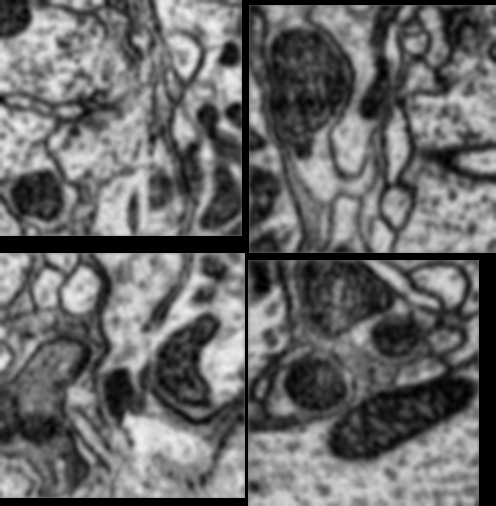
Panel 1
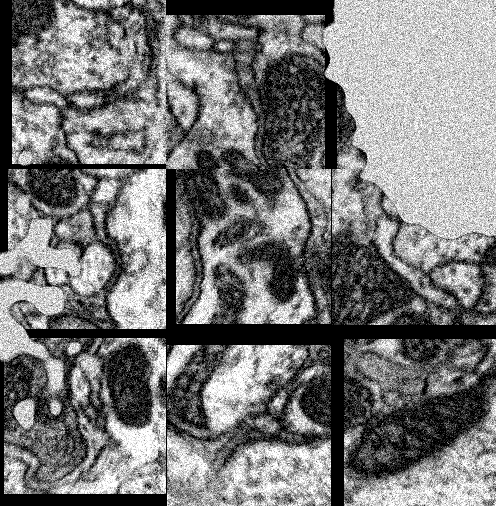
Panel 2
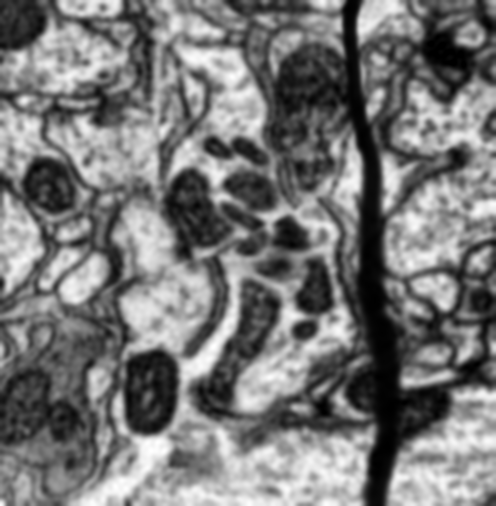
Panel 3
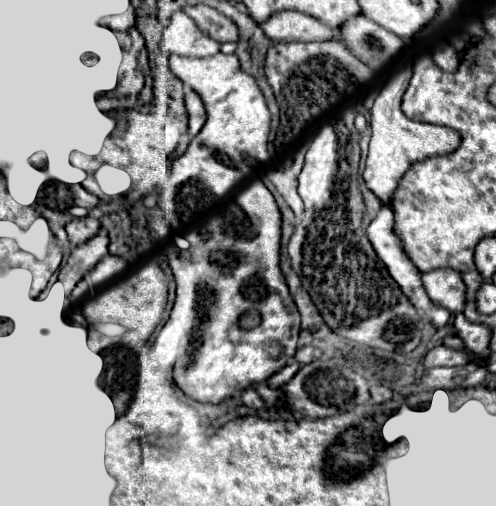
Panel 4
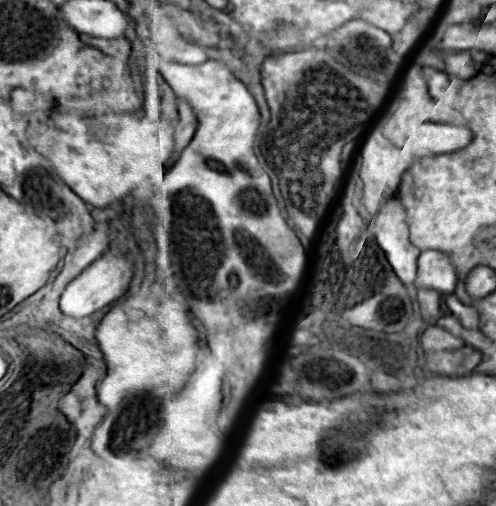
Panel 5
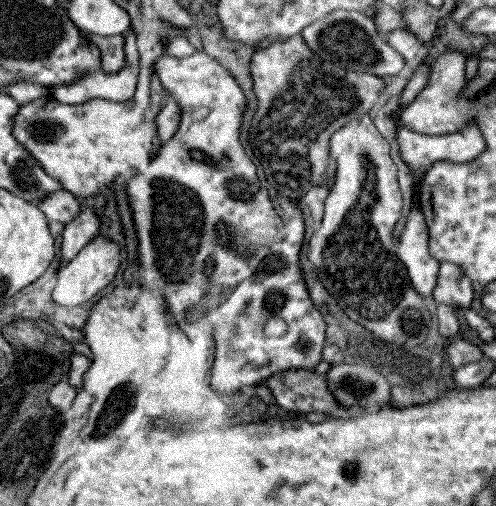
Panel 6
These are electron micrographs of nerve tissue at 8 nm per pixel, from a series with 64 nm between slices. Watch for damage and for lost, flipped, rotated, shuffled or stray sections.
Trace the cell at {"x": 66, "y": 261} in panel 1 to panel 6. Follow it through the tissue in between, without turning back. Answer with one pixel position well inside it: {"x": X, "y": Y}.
{"x": 62, "y": 207}

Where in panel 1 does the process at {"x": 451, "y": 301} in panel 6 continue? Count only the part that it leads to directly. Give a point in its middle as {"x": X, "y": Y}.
{"x": 449, "y": 283}

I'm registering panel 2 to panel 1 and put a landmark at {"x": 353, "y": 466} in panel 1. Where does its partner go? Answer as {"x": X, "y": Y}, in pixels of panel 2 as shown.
{"x": 383, "y": 477}

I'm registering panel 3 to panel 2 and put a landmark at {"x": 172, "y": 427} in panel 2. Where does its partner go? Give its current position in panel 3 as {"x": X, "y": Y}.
{"x": 197, "y": 415}

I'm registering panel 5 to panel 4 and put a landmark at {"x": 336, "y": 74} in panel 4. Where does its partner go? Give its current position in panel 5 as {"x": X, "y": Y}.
{"x": 329, "y": 79}

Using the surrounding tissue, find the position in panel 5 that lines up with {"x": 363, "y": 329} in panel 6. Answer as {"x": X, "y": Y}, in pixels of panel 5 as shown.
{"x": 341, "y": 315}

